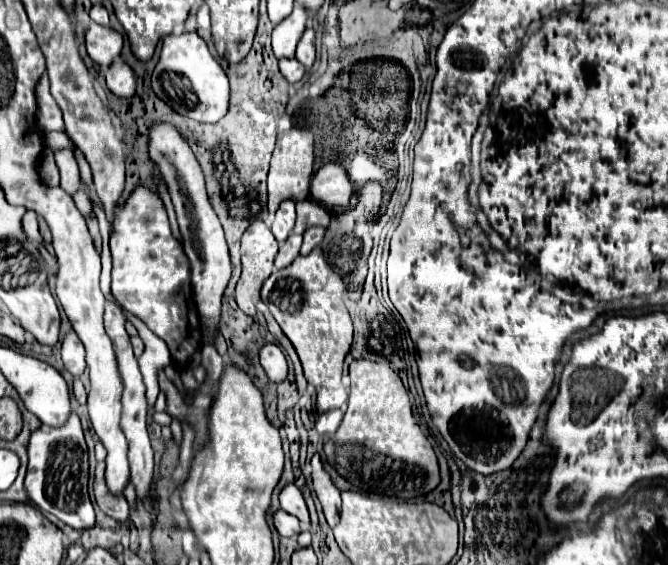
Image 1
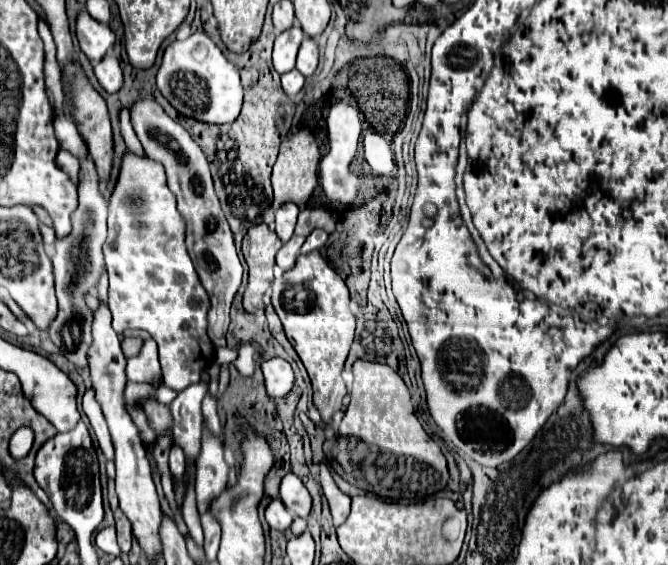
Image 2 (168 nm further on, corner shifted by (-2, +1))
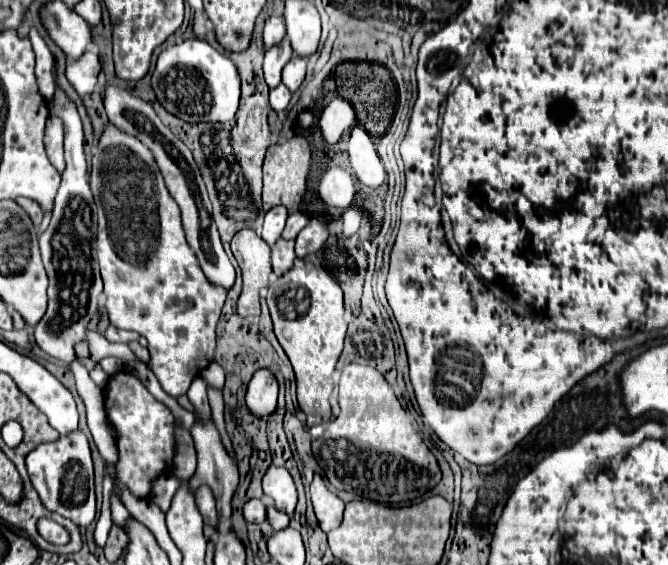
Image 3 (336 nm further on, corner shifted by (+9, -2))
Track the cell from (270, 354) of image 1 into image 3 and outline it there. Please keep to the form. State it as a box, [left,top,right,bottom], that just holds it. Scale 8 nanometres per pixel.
[246,370,278,416]

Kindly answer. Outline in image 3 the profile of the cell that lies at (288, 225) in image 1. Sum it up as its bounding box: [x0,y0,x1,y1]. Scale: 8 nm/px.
[262,206,286,246]

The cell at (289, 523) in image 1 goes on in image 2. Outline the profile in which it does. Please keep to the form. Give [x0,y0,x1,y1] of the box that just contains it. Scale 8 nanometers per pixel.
[265,499,293,531]

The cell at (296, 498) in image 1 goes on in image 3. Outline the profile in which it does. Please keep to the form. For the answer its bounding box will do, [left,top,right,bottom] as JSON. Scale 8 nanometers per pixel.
[262,466,296,516]

